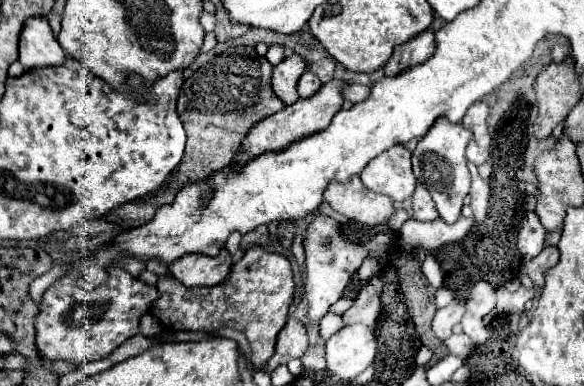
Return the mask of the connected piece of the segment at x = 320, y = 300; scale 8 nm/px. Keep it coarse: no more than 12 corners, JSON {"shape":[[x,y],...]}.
{"shape":[[332,217],[306,229],[308,321],[320,323],[362,261],[394,239],[352,243]]}

